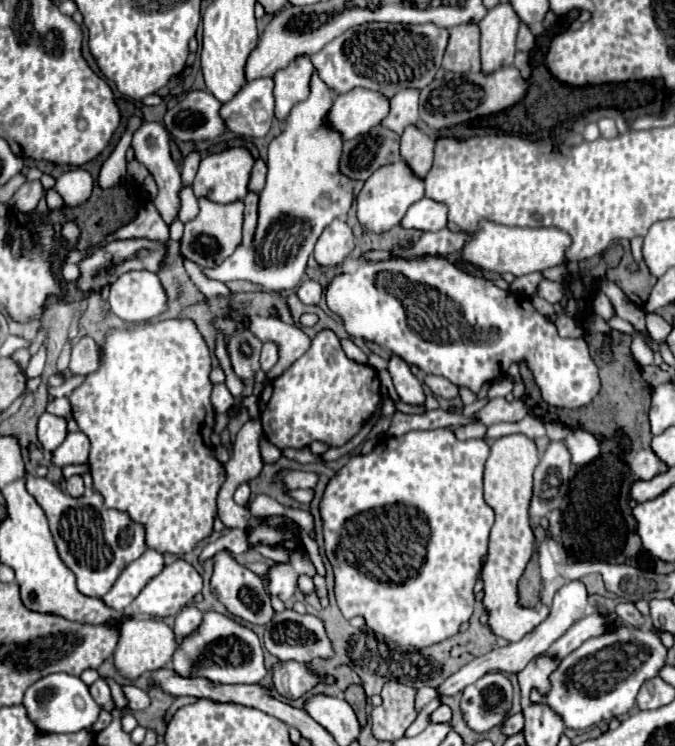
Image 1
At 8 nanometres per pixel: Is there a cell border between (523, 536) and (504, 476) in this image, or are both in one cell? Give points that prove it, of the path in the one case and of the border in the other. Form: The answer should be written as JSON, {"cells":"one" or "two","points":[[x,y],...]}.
{"cells":"one","points":[[525,535],[522,519],[517,511]]}

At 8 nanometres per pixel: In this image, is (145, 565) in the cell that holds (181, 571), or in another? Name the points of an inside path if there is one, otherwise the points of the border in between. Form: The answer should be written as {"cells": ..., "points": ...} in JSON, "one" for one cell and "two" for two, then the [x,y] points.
{"cells":"two","points":[[128,612],[134,598],[140,594],[144,586],[154,576],[158,576],[162,572],[165,566]]}

